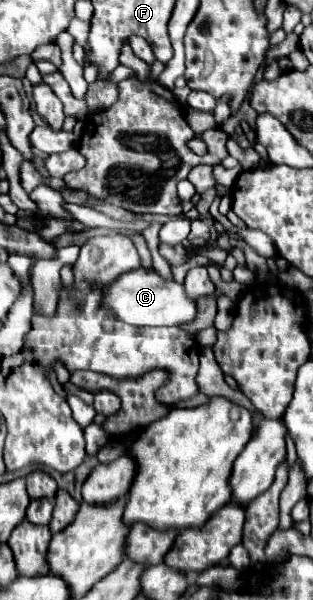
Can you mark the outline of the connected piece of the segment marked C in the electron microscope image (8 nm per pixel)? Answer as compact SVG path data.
M144 268L122 274L112 286L104 288L104 302L122 322L134 326L182 326L196 318L196 300L186 294L182 284L164 280L158 272Z

